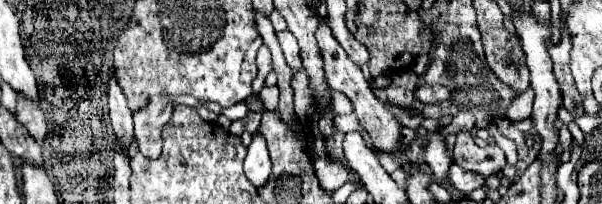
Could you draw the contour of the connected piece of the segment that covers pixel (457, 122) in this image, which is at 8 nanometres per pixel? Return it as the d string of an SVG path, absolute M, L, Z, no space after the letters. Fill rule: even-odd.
M461 110L460 113L454 116L452 124L443 126L439 133L445 138L448 134L457 134L459 131L471 132L475 123L476 118L471 111Z

